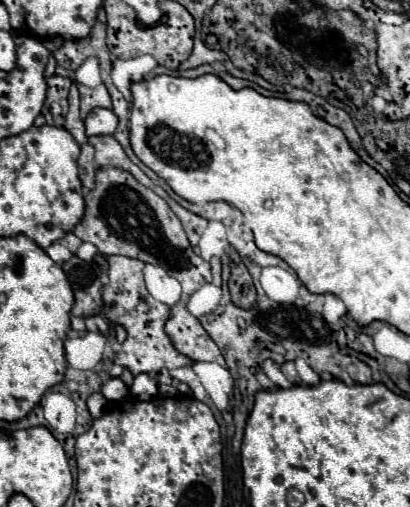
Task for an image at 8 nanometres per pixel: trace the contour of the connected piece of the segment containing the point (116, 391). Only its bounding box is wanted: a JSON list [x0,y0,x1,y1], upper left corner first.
[102,377,126,401]

